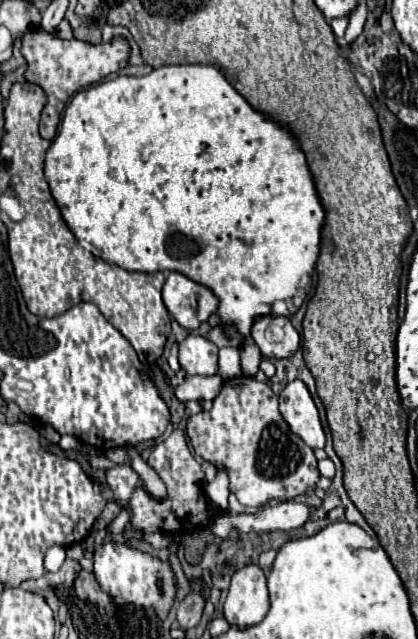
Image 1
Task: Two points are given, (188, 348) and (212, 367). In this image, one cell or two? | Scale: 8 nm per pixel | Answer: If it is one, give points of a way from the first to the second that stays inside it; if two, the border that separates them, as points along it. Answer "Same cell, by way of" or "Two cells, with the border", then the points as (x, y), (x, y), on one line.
Same cell, by way of (192, 345)

